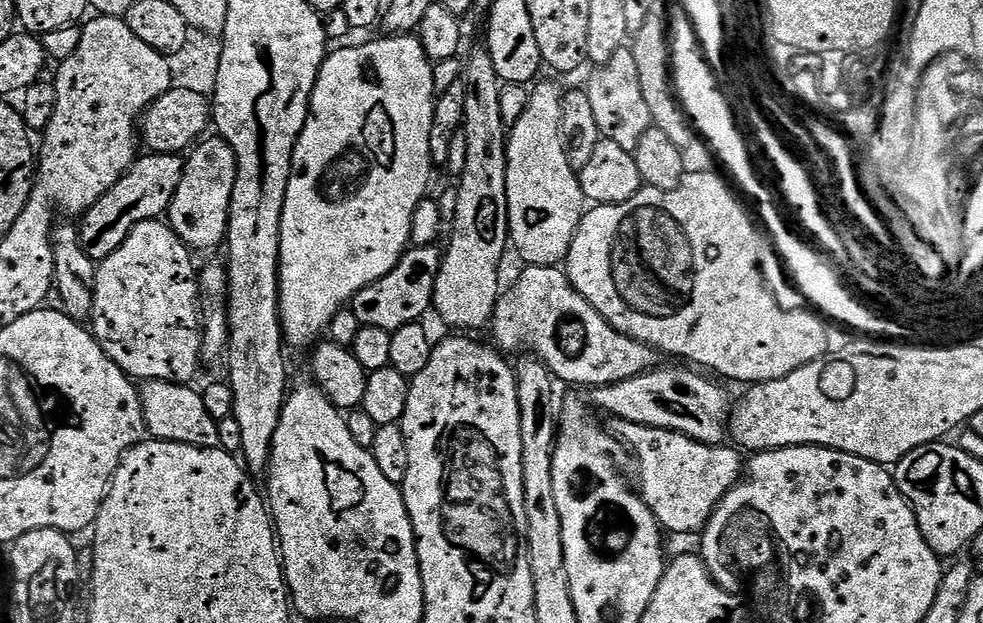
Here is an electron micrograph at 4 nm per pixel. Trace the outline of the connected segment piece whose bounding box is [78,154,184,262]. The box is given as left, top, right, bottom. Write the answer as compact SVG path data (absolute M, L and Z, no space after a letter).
M141 155L128 172L118 178L118 182L114 182L106 194L102 194L100 201L83 213L78 229L85 254L95 262L105 260L111 252L118 250L118 246L122 246L134 226L147 220L161 219L168 211L168 204L178 190L183 173L184 160L179 155Z

